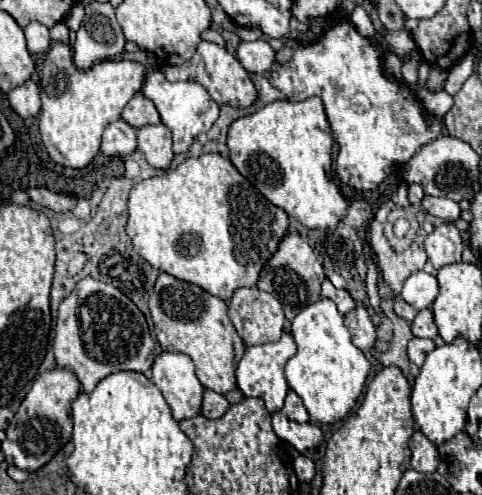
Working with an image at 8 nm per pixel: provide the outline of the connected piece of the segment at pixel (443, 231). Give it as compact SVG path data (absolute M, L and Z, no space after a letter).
M443 222L425 238L425 252L435 270L445 264L459 262L463 248L463 236L453 222Z

